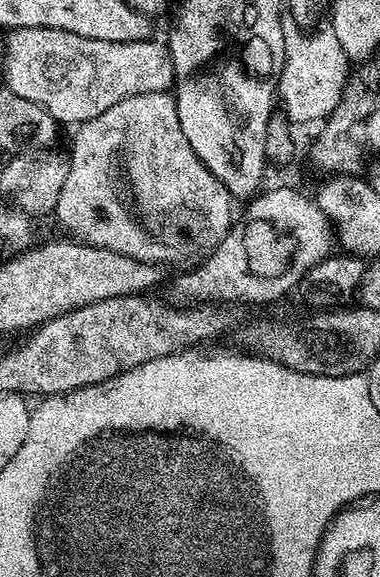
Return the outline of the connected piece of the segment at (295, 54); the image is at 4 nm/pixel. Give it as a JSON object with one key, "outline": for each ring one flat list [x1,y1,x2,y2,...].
{"outline":[[289,18,282,21,284,66,278,75,276,96,282,99,281,111,294,126,310,124,313,120,320,122,327,118,336,109,342,91,352,76,352,61,344,54,344,46,340,46,330,26,322,27,304,30]]}

